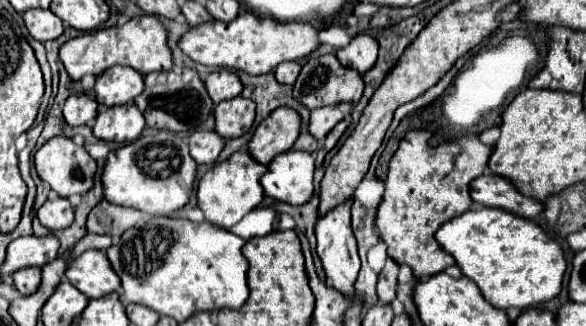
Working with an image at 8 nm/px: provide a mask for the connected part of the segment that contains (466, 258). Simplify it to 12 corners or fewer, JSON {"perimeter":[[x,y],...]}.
{"perimeter":[[479,207],[437,243],[499,309],[555,299],[563,247],[535,221]]}

